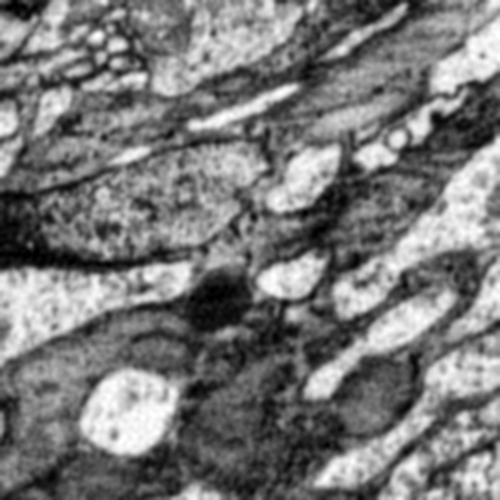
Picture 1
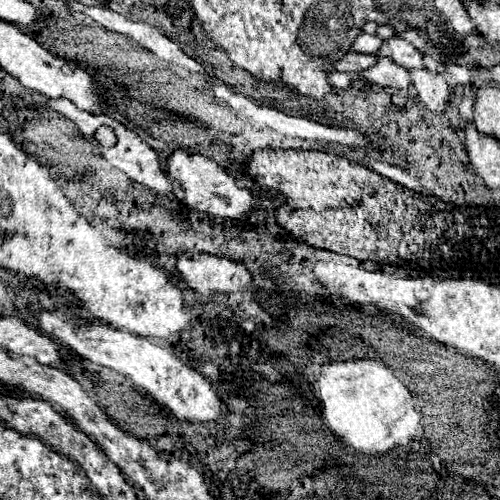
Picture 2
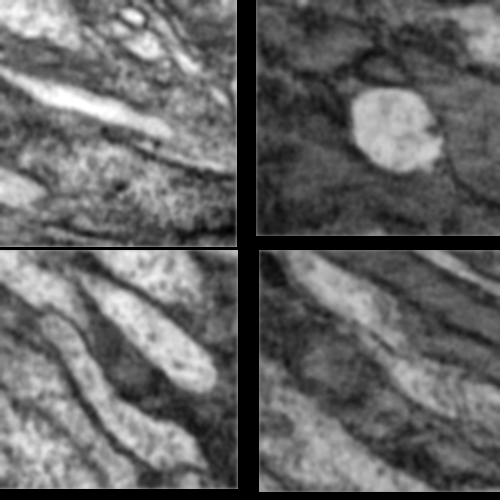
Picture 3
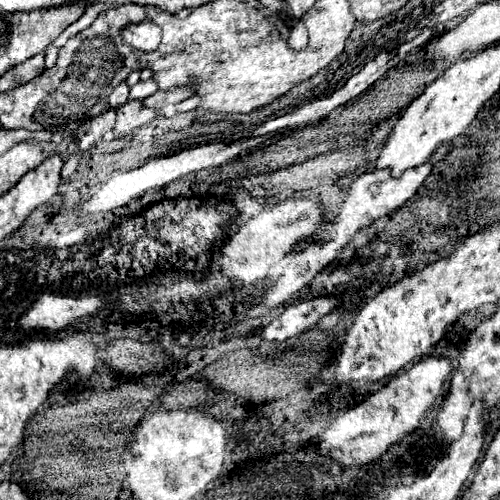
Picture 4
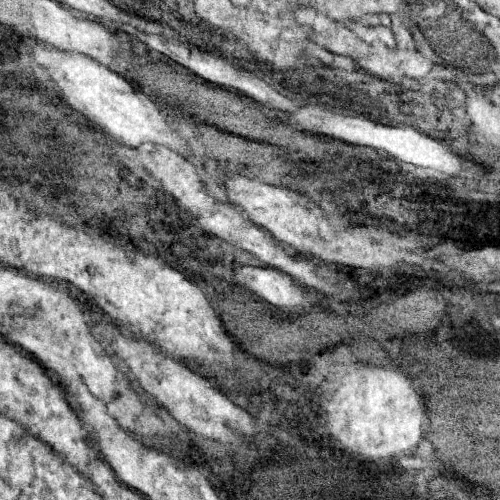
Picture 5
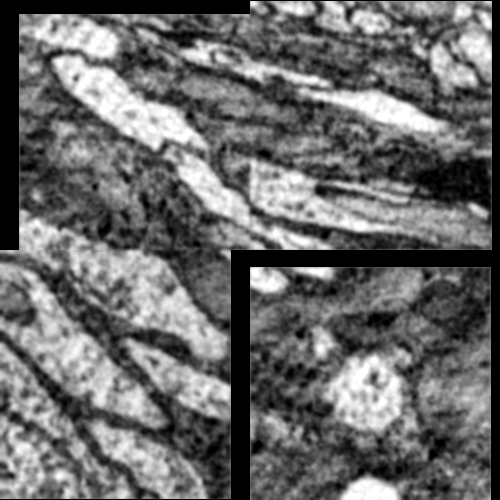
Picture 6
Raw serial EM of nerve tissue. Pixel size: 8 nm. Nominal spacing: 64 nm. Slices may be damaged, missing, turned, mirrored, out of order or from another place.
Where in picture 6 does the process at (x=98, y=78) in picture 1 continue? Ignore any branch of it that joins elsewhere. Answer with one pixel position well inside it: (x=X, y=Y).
(x=334, y=18)

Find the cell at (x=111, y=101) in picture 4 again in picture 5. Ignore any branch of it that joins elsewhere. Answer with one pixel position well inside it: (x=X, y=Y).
(x=405, y=40)

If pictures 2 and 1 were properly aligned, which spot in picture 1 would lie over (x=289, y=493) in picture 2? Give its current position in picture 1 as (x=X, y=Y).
(x=221, y=494)

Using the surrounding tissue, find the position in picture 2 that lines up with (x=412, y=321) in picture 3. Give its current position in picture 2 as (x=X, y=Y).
(x=133, y=105)

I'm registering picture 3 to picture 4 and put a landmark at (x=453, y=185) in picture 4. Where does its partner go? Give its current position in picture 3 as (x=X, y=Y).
(x=362, y=376)

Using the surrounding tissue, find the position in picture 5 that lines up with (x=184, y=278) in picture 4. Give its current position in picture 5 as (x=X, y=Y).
(x=356, y=234)

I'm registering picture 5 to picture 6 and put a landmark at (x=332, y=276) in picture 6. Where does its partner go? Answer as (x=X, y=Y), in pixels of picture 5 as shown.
(x=357, y=297)

